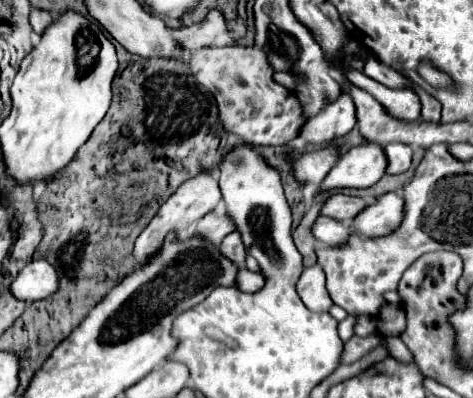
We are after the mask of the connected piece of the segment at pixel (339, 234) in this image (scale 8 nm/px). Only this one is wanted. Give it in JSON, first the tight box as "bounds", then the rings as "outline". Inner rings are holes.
{"bounds":[313,216,355,246],"outline":[[[319,216],[313,226],[313,234],[319,242],[323,242],[327,246],[343,246],[343,244],[347,244],[349,236],[355,232],[351,230],[351,226],[345,226],[335,218]]]}

